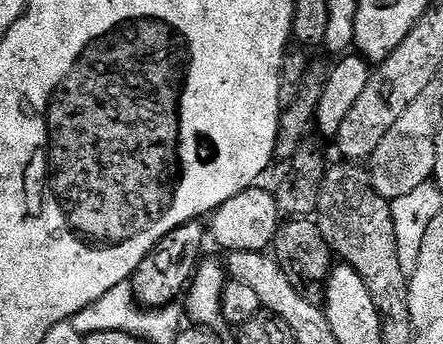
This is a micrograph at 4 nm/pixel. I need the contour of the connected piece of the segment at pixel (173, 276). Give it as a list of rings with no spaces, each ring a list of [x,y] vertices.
[[[201,219],[189,220],[184,226],[168,233],[147,254],[132,277],[134,299],[142,305],[143,309],[167,308],[189,289],[190,281],[194,279],[194,271],[203,259],[202,247],[205,246],[206,240],[208,244],[207,225]]]

